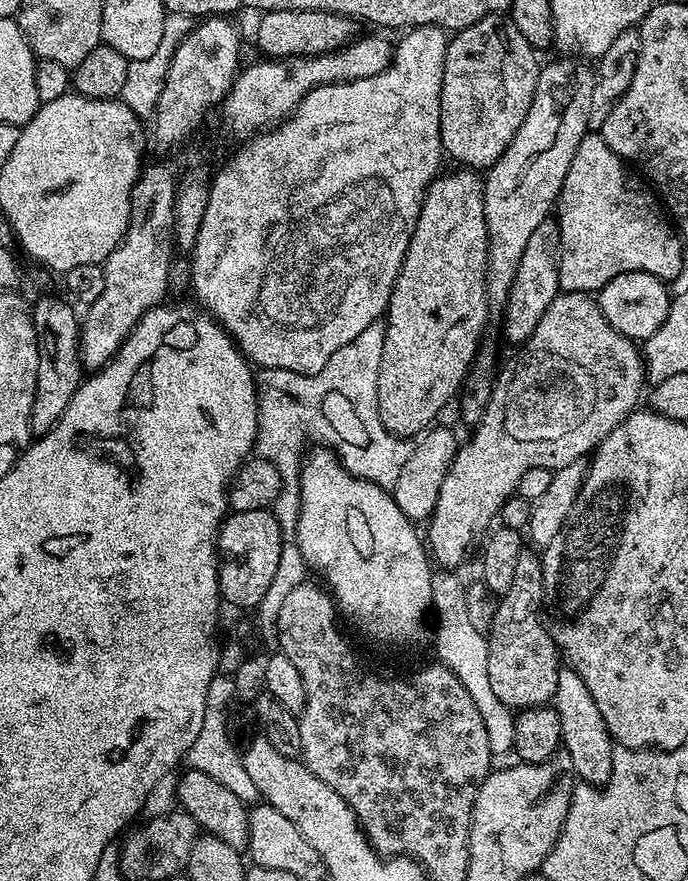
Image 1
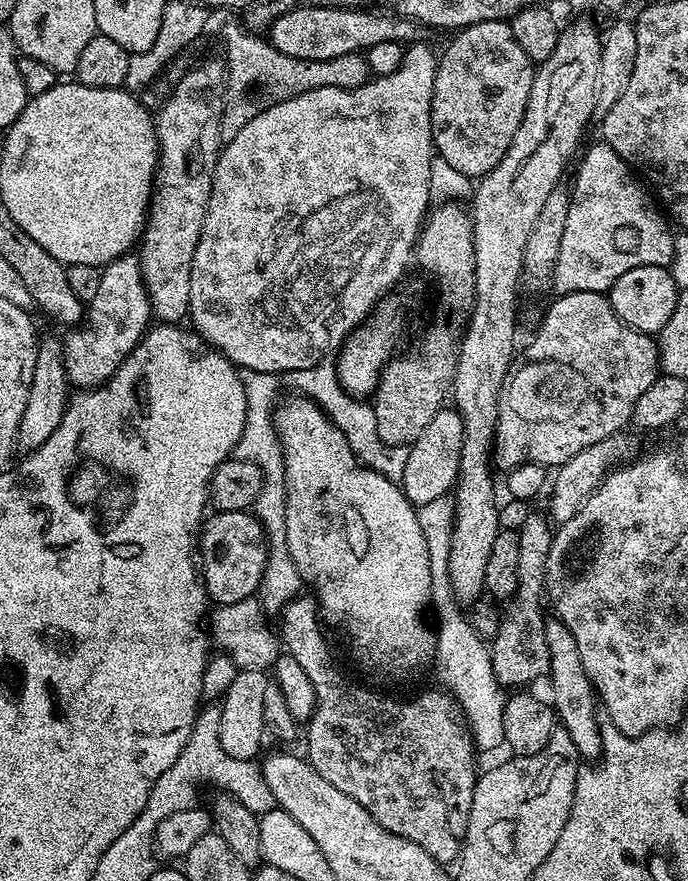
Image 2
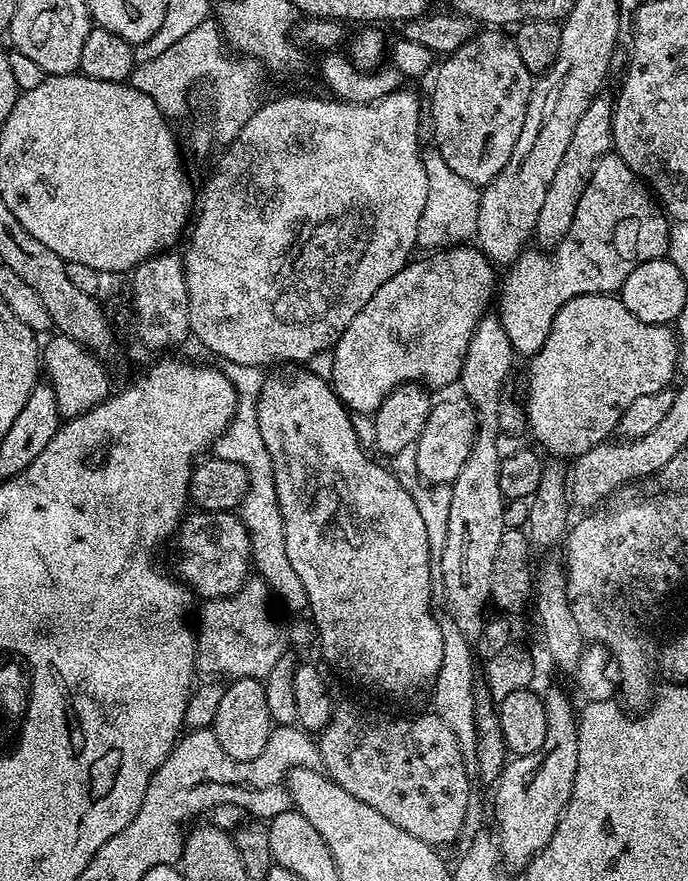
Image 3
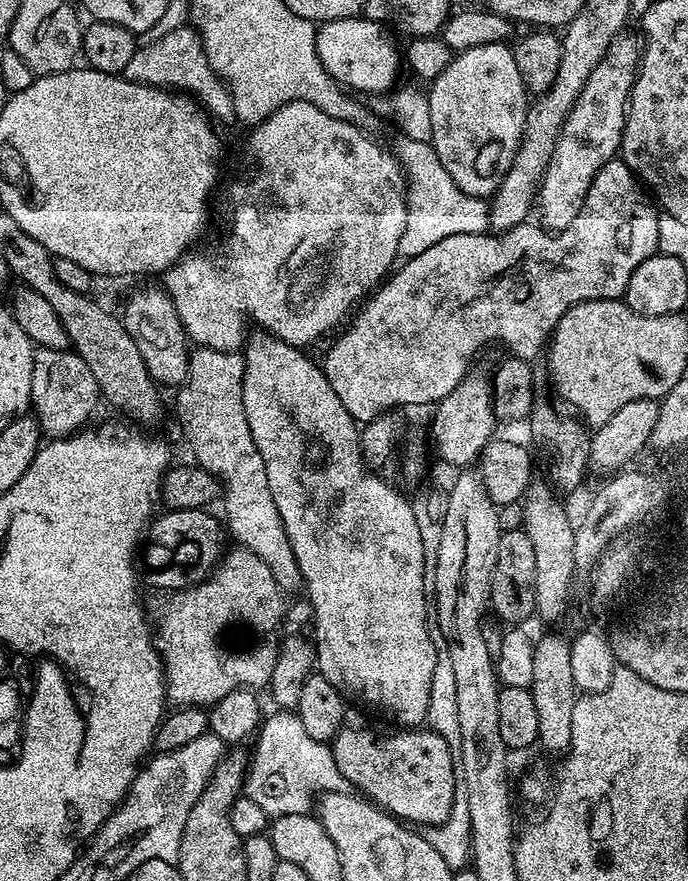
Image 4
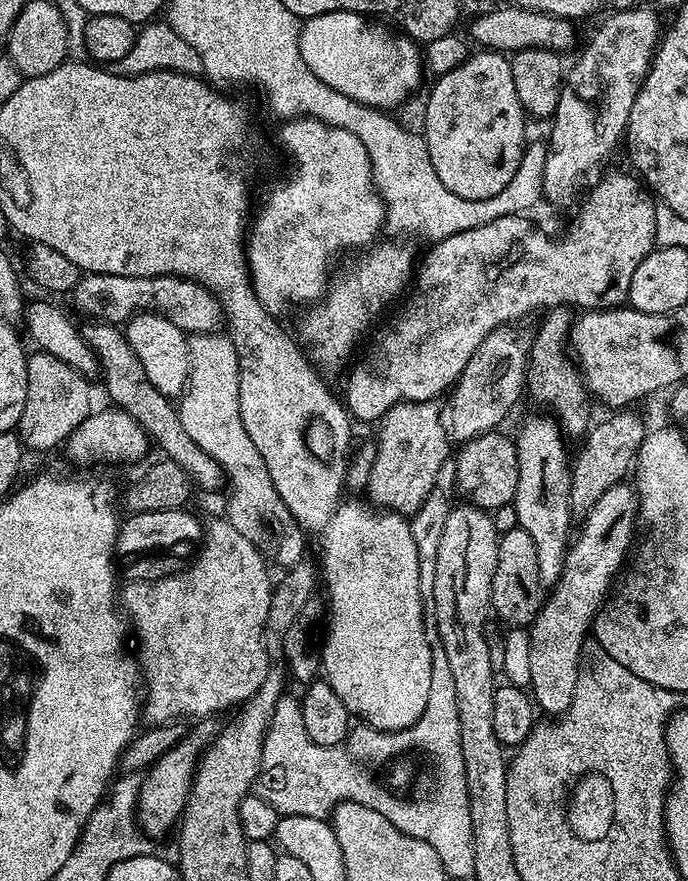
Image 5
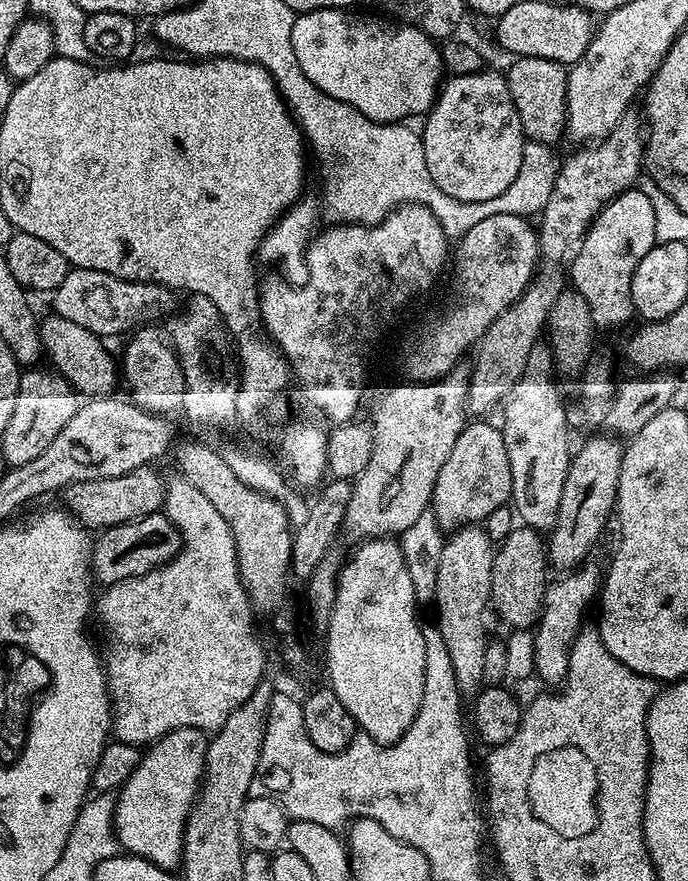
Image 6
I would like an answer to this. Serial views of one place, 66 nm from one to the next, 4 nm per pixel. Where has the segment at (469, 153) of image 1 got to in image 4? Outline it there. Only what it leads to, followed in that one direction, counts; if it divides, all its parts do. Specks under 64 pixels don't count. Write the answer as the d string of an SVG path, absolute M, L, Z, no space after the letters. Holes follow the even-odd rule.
M507 43L483 44L455 53L450 66L446 66L446 70L442 70L442 74L431 81L426 93L433 130L430 143L438 154L438 162L442 162L446 174L450 174L458 190L468 196L491 197L514 162L530 107L530 93L518 74L518 62L514 62L511 47Z

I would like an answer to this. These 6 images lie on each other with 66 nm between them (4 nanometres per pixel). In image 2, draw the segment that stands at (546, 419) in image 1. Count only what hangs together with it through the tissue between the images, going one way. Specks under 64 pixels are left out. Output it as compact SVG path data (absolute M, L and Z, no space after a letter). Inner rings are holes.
M566 292L555 298L545 310L524 357L522 352L502 386L494 441L497 469L511 470L519 464L559 466L574 458L578 450L586 450L586 446L594 446L602 438L617 435L620 427L631 421L638 398L661 375L657 341L649 333L634 330L619 320L605 293Z

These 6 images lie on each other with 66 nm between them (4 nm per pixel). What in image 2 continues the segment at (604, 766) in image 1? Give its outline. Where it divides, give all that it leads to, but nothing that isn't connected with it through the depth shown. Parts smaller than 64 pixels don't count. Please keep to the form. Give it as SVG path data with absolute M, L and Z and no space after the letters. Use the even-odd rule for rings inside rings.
M548 618L545 622L546 643L549 647L549 670L547 679L552 679L552 696L550 703L555 711L559 727L570 734L570 742L578 750L578 754L588 762L599 761L602 750L601 717L598 715L598 697L592 687L590 678L582 666L582 658L578 654L578 646L574 638L566 630L560 620Z

